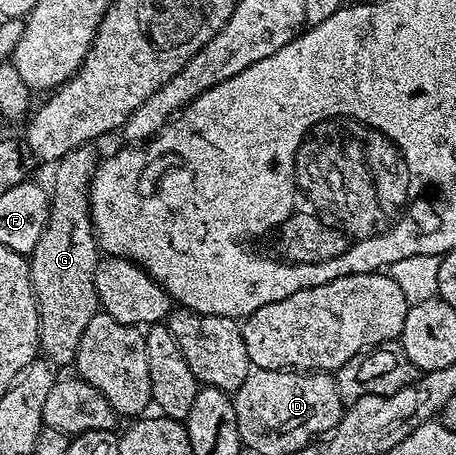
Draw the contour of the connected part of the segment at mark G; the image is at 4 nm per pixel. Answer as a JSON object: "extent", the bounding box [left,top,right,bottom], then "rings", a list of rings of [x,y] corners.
{"extent":[28,153,99,367],"rings":[[[68,153],[56,162],[53,173],[53,206],[47,209],[47,227],[42,228],[39,243],[28,254],[29,278],[33,293],[37,297],[37,318],[39,319],[40,352],[44,360],[54,367],[72,366],[77,359],[77,348],[87,323],[99,311],[97,292],[93,282],[93,272],[99,260],[97,234],[93,232],[93,217],[89,214],[89,185],[93,181],[94,166],[85,157]]]}

